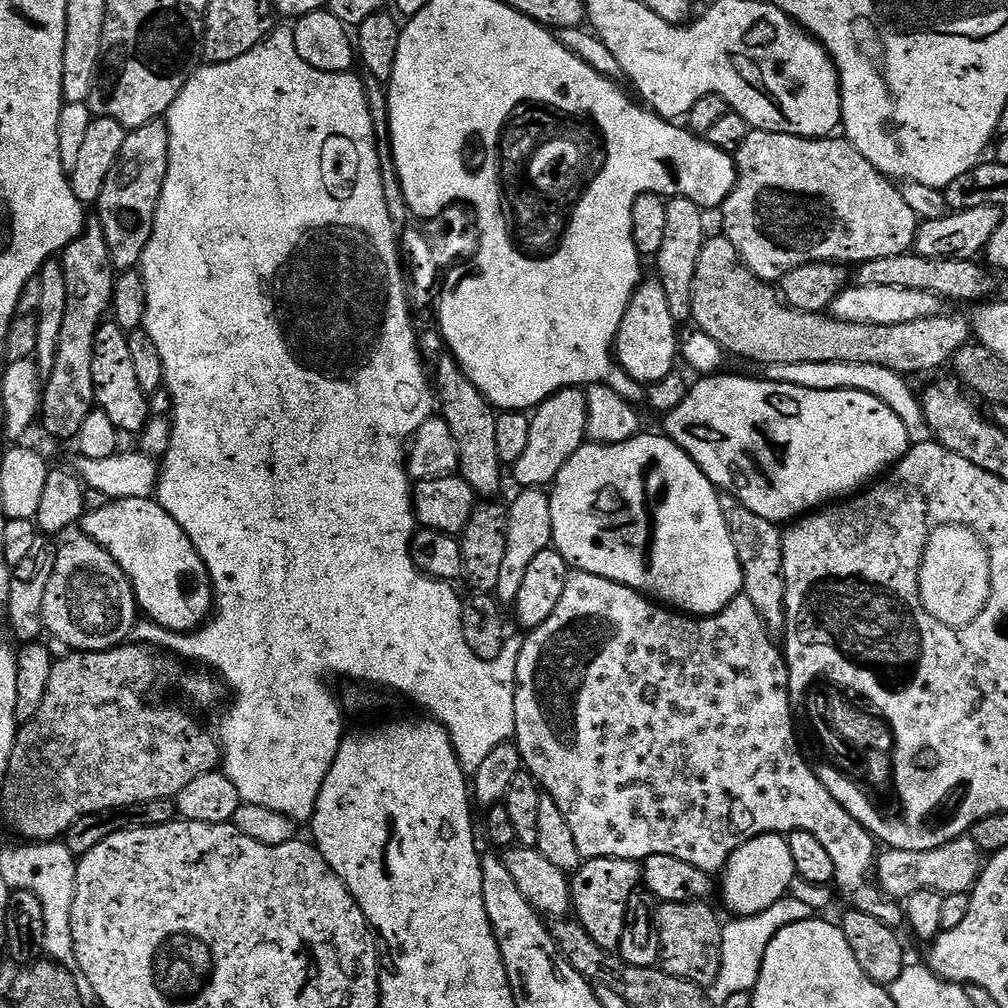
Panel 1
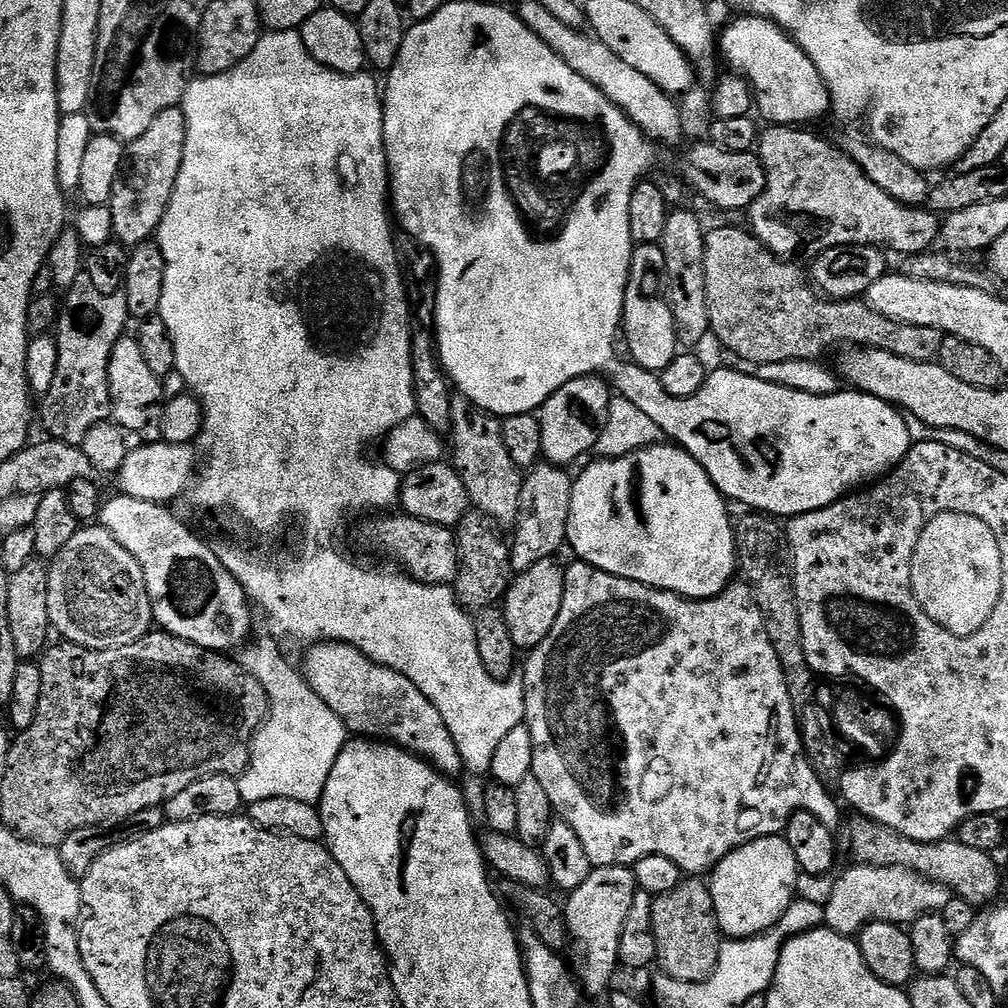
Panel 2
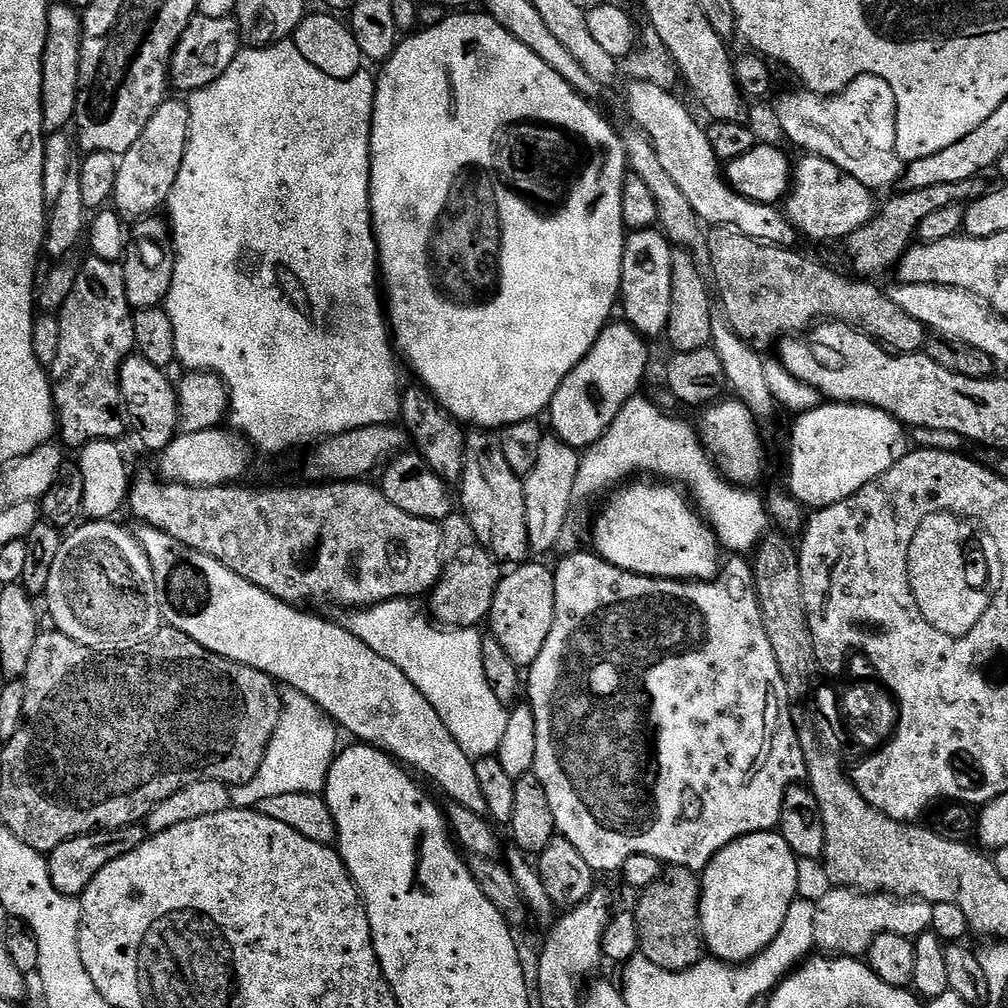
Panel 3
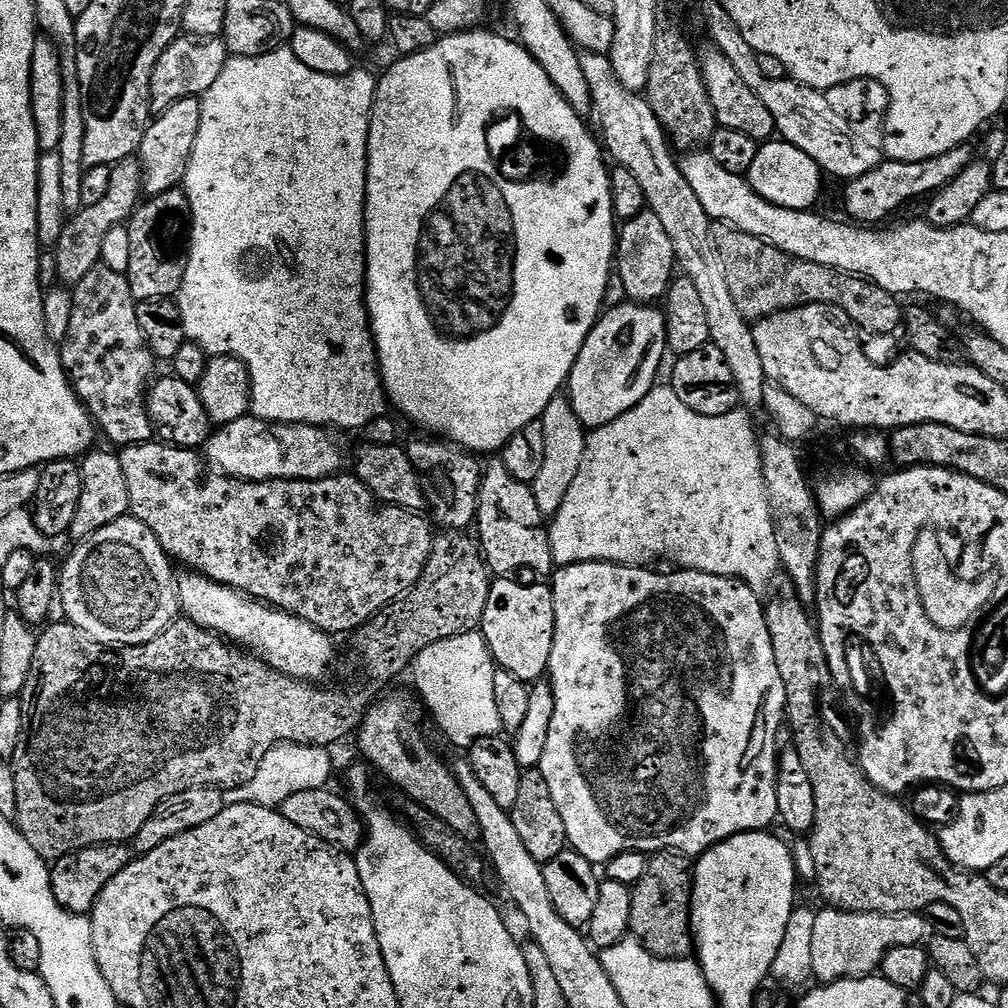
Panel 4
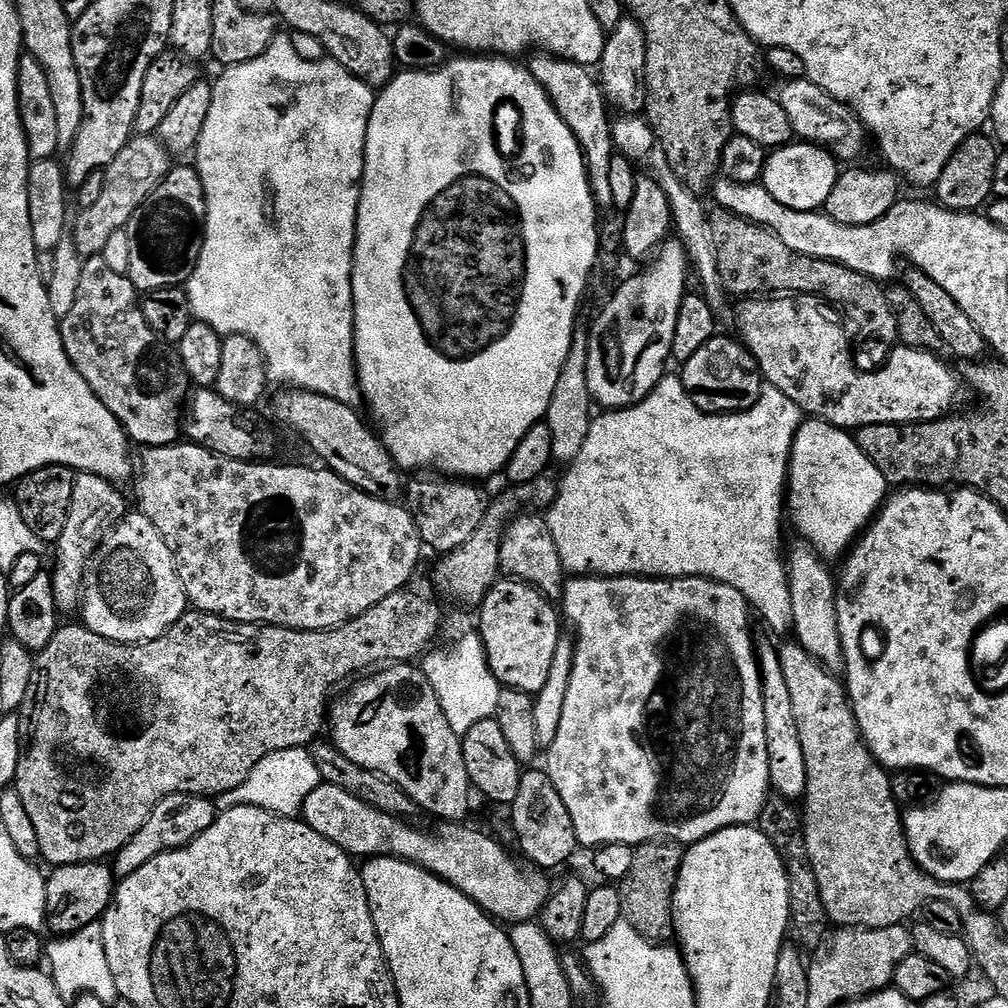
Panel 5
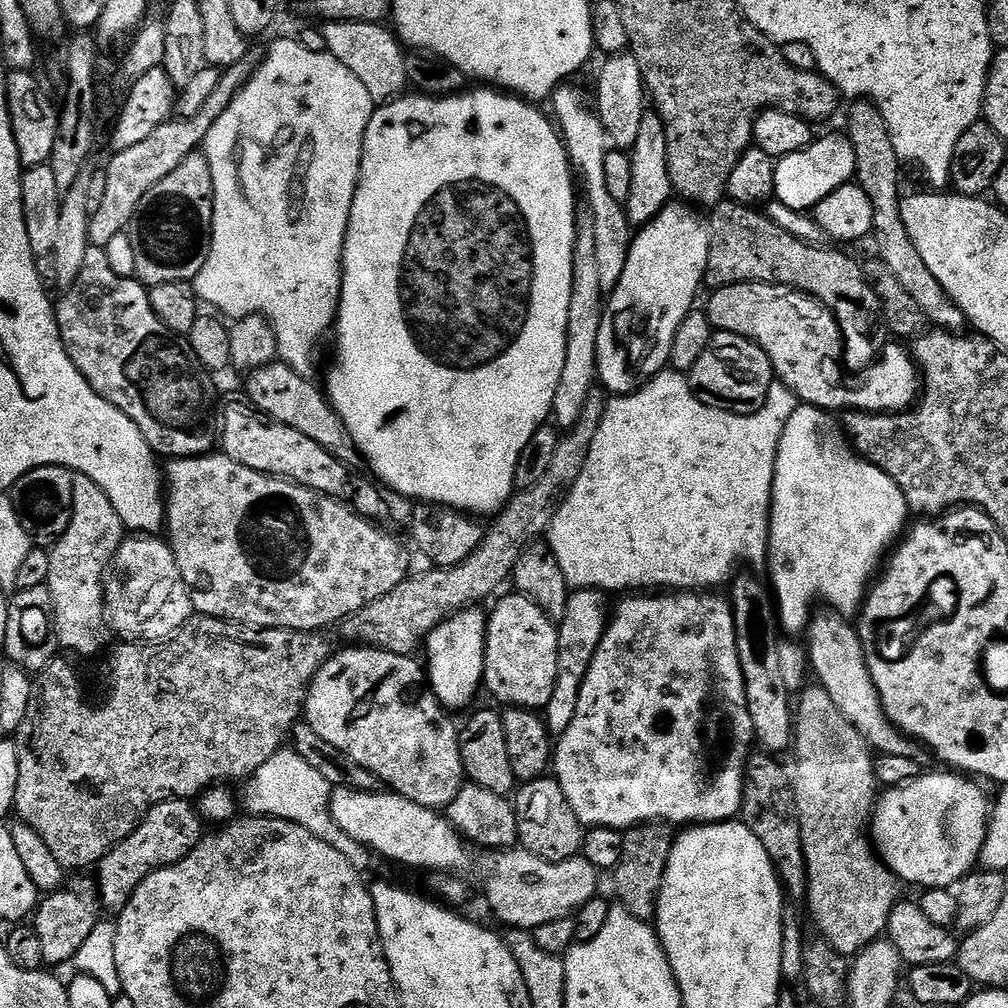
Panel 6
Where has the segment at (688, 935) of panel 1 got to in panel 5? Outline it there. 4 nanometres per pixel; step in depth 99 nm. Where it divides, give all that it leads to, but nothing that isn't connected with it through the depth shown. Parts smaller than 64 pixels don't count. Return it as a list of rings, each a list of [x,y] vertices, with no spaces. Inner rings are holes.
[[[653,842],[641,844],[634,854],[634,866],[630,866],[630,874],[619,881],[622,894],[622,914],[642,938],[653,942],[664,942],[673,935],[672,899],[678,882],[680,867],[684,861],[681,845],[671,842]]]

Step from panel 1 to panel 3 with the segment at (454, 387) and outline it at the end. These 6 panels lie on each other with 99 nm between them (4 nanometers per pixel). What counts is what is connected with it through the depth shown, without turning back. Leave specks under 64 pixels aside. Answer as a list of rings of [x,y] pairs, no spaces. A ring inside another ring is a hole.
[[[488,430],[467,433],[468,453],[464,463],[464,477],[458,485],[458,504],[470,526],[474,526],[476,541],[487,548],[497,561],[508,566],[519,566],[529,559],[530,549],[526,534],[526,494],[521,477],[510,470],[502,455],[499,439]]]

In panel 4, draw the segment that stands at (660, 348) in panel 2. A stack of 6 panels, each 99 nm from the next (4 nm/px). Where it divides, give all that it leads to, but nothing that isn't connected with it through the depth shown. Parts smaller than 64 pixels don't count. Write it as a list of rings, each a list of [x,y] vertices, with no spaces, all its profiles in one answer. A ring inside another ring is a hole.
[[[645,210],[638,214],[638,218],[623,221],[616,241],[614,272],[618,280],[620,276],[620,284],[629,301],[651,305],[663,301],[677,268],[674,245],[670,243],[670,237],[666,235],[658,214]]]

